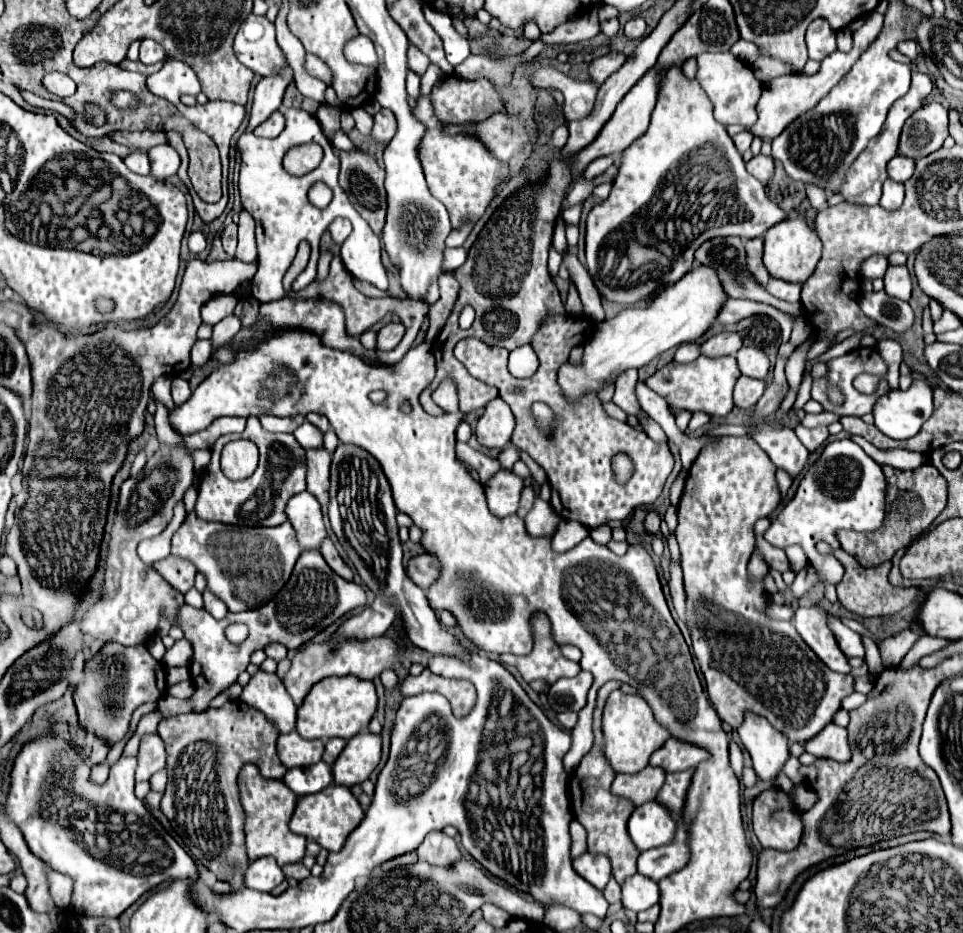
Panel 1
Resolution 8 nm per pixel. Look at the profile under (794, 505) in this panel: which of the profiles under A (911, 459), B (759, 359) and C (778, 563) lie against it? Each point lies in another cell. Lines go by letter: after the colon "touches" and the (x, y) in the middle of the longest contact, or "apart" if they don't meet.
A: touches (866, 452)
B: apart
C: touches (771, 544)

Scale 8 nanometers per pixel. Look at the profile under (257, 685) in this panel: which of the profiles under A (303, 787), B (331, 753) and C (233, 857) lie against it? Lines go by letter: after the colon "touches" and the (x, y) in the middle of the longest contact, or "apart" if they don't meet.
A: apart
B: apart
C: touches (261, 713)

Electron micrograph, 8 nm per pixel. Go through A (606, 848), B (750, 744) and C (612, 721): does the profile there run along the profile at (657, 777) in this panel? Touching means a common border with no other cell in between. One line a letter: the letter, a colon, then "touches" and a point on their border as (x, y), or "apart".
A: touches (618, 795)
B: apart
C: touches (634, 773)

